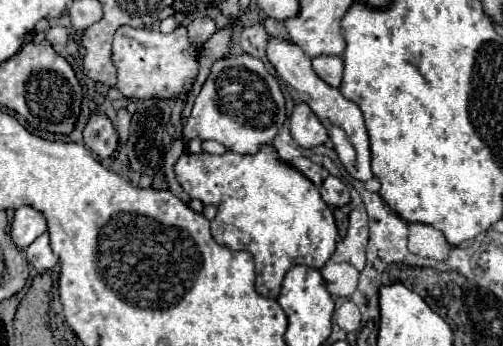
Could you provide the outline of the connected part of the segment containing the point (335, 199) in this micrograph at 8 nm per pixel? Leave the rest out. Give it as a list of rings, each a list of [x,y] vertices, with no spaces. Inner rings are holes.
[[[329,175],[321,185],[321,197],[329,207],[343,207],[349,203],[349,189],[333,175]]]

